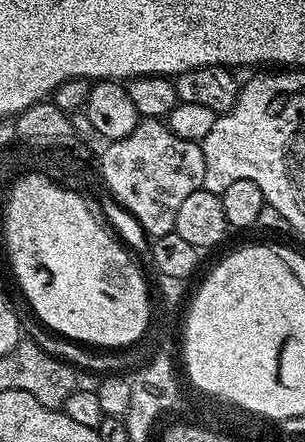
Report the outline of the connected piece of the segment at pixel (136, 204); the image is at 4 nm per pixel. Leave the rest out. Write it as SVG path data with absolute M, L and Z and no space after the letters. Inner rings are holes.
M145 117L130 136L109 141L105 146L108 147L100 158L105 188L132 213L149 239L173 233L181 205L204 185L203 145L175 135L167 121Z

